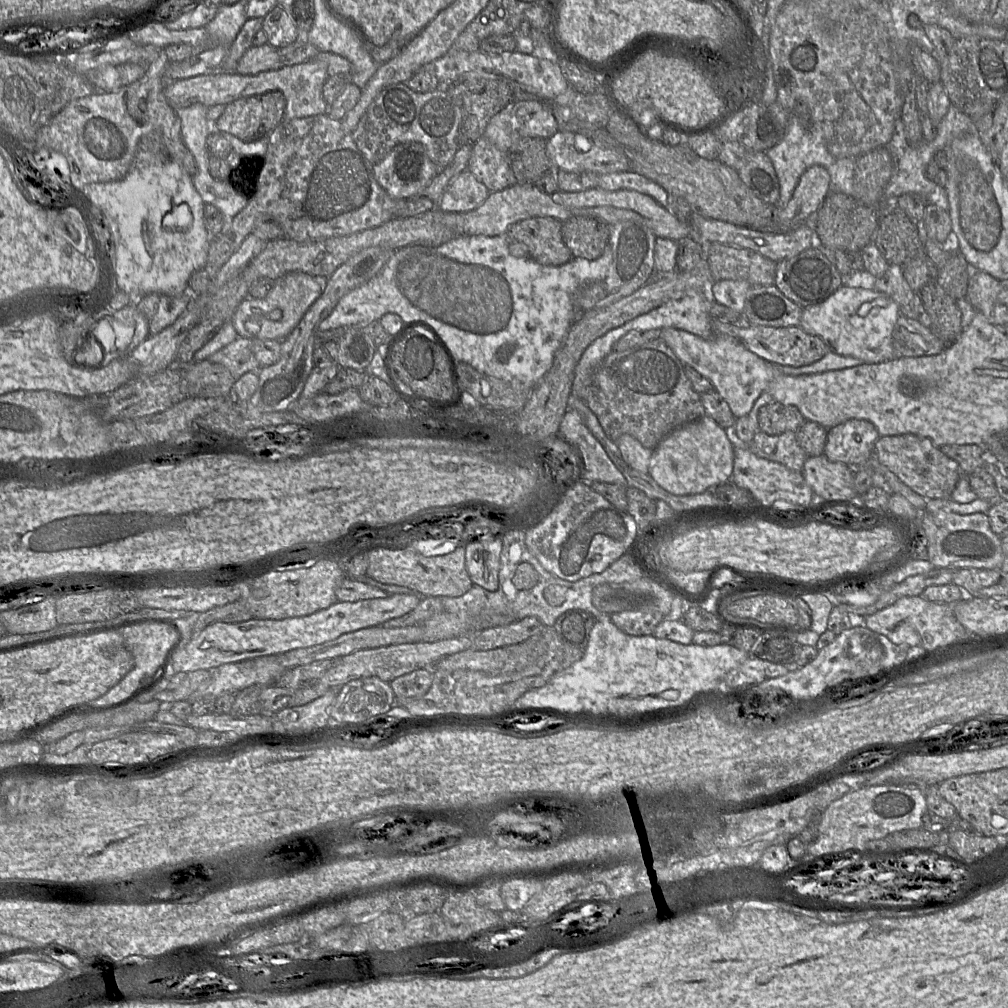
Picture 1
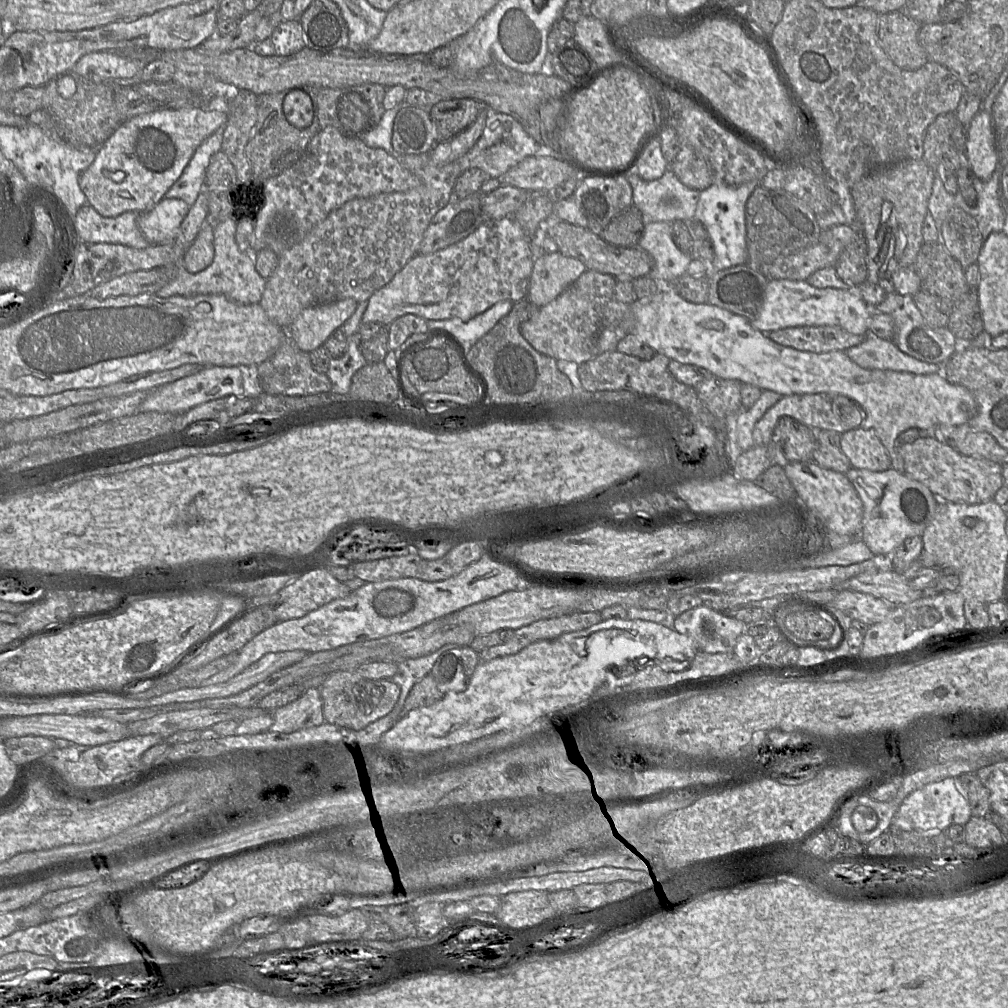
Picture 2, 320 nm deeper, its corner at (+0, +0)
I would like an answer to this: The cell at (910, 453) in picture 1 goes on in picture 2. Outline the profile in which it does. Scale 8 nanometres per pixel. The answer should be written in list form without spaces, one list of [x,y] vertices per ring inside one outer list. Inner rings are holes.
[[[926,434],[898,449],[905,466],[905,473],[925,485],[941,501],[961,504],[979,504],[993,500],[1004,485],[1002,464],[976,457],[964,456],[956,448]]]

